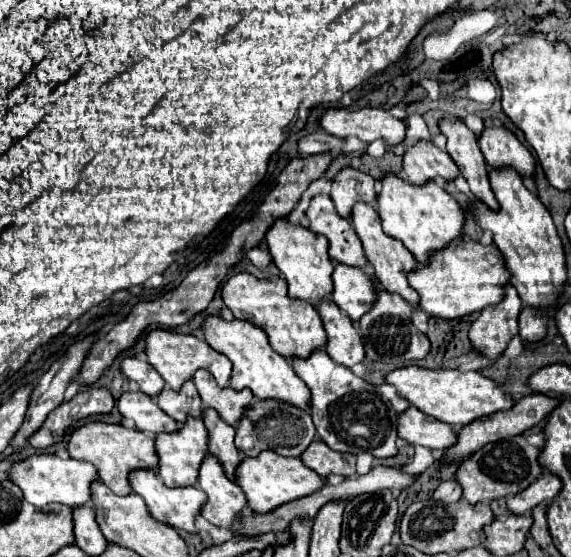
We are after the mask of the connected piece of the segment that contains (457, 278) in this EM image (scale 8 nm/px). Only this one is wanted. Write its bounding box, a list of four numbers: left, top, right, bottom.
[408,239,510,319]

